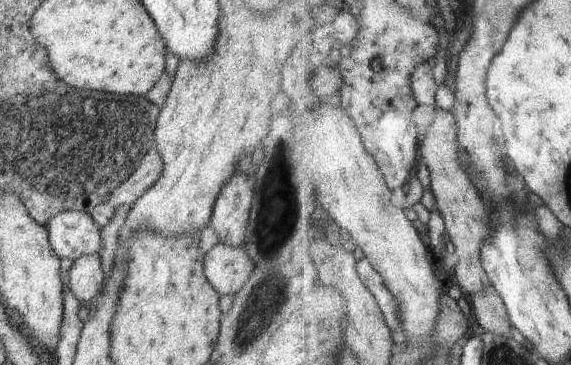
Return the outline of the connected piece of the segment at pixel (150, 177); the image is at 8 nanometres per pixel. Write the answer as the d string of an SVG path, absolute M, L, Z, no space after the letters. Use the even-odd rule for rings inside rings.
M155 147L143 156L137 170L117 186L110 194L107 203L114 208L119 205L132 205L139 200L160 178L164 169L163 161Z

